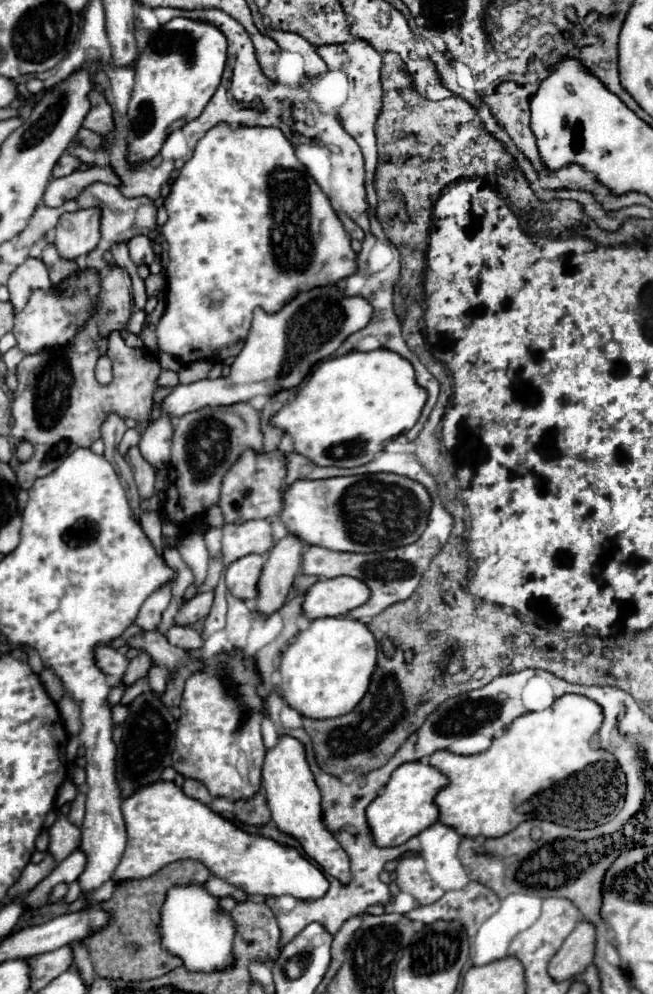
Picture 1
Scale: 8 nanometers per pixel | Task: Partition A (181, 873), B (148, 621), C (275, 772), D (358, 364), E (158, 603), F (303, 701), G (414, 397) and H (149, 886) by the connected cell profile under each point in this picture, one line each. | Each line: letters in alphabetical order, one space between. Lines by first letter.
A H
B E
C
D G
F

